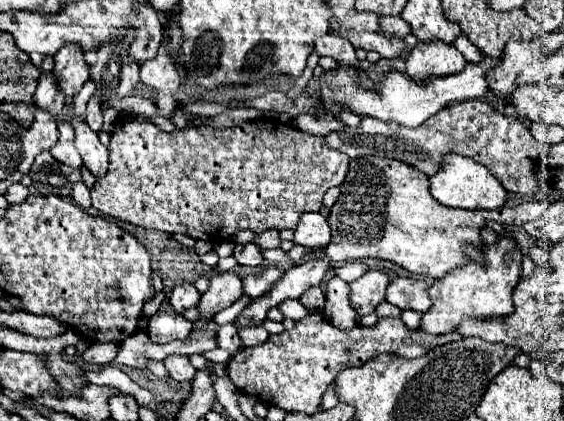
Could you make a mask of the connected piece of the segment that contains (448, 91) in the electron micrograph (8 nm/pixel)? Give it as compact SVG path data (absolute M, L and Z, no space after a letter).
M485 59L481 63L467 63L465 69L457 75L451 77L433 77L427 83L419 85L413 79L409 79L403 73L391 71L385 75L383 83L377 83L379 93L371 93L363 87L361 75L357 69L353 67L343 67L339 65L337 71L333 73L325 73L327 83L333 89L333 95L337 97L337 101L345 107L349 107L353 113L357 115L369 115L375 119L383 119L383 121L395 121L401 123L405 127L419 127L425 119L429 119L431 115L435 115L439 109L443 109L447 103L451 101L463 101L463 99L479 99L487 93L487 71L497 63L499 59Z

